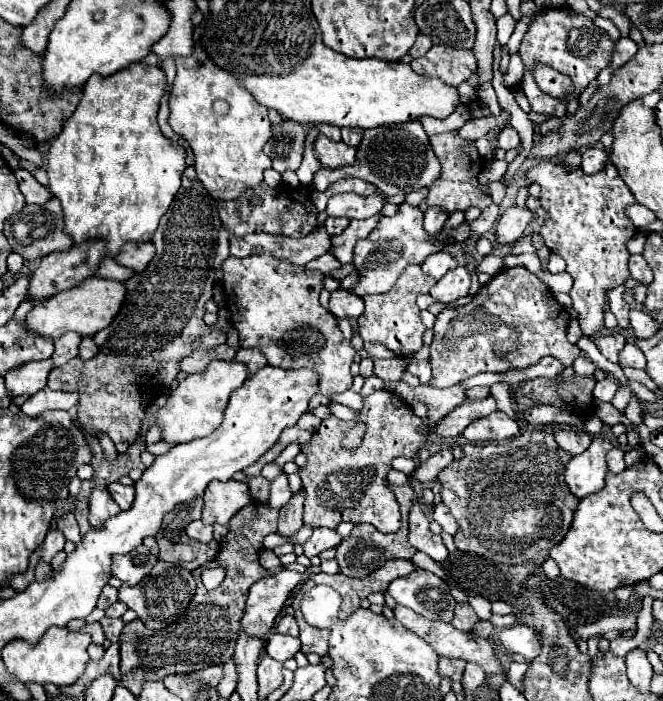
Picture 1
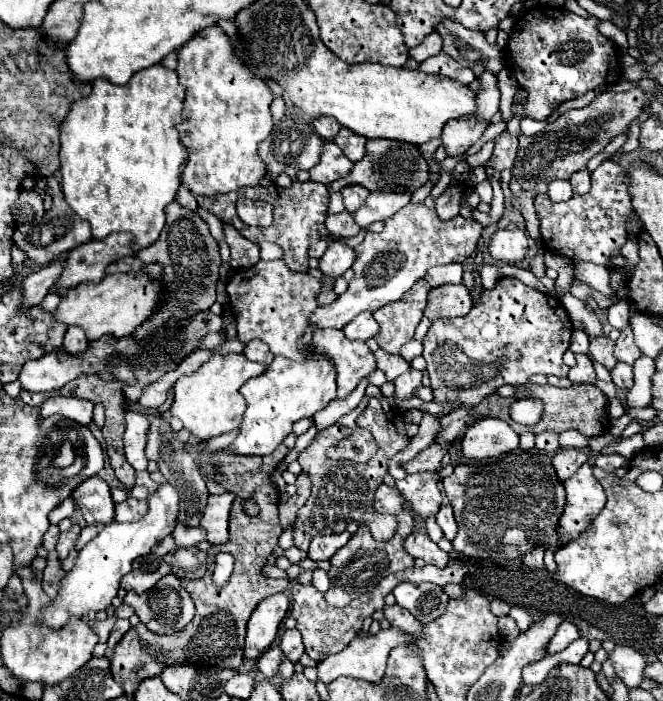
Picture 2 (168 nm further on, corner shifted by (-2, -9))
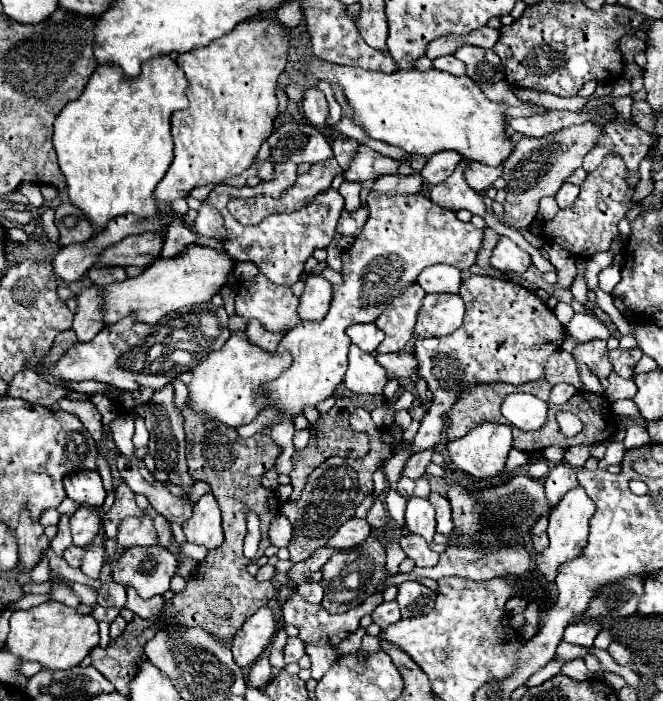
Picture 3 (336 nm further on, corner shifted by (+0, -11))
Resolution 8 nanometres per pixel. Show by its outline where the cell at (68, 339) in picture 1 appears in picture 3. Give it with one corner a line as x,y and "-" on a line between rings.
96,286
82,288
80,294
76,296
76,302
78,310
74,314
72,330
76,332
80,342
88,342
106,326
100,312
100,288

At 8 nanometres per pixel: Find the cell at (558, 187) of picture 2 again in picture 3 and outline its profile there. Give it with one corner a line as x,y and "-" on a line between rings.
546,196
546,198
542,198
540,200
540,216
548,222
548,220
552,220
552,216
558,212
560,208
556,206
556,200
554,200
554,196

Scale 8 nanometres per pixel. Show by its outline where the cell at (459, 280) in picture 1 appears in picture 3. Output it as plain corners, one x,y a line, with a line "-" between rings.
426,294
422,300
418,322
412,338
405,346
411,352
417,339
446,336
460,328
464,318
464,302
458,294

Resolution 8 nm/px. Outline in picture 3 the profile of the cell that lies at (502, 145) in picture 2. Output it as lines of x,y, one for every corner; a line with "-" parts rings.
470,162
466,168
464,168
464,180
468,180
468,186
474,190
474,192
482,192
486,190
488,186
494,184
494,180
502,174
502,166
498,168
488,168
484,164
478,164
478,162

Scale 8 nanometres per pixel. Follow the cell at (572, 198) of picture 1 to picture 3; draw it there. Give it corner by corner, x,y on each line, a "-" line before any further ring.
616,154
604,156
602,164
586,176
580,186
580,196
572,204
572,208
560,210
554,220
544,224
544,234
578,258
590,258
596,252
608,250
612,240
618,236
618,222
626,216
626,212
634,206
632,194
634,190
626,184
626,164

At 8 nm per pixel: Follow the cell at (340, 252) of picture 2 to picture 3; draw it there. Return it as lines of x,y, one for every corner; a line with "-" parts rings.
310,274
306,278
306,288
300,296
298,316
300,320
318,322
326,316
332,300
332,284
322,274

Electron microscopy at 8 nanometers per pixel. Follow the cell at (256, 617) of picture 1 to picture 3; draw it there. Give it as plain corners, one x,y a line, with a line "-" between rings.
264,606
242,624
240,632
230,642
230,650
236,664
240,668
250,666
270,644
274,632
276,632
274,612
268,606

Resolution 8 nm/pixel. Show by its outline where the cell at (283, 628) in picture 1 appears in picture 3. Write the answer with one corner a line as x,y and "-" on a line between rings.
288,638
288,644
284,648
284,662
290,664
290,662
298,662
302,656
304,656
304,642
298,640
298,638

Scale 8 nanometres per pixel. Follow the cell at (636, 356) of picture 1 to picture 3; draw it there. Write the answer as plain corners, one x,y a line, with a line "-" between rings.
612,372
608,376
608,382
610,382
610,386
604,392
604,396
606,396
608,402
620,400
620,398
632,398
636,394
636,384
632,380
620,378
616,372

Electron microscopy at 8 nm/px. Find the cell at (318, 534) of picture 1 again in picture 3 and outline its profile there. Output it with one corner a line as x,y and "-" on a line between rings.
350,518
348,522
344,522
338,532
328,540
328,546
332,548
352,548
360,542
364,542
370,534
370,526
366,524
364,518

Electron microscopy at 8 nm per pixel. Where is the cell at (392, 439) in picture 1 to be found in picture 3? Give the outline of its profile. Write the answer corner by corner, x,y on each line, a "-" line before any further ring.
354,410
354,426
370,436
368,454
360,460
350,460
350,458
339,456
328,458
312,472
312,476
308,476
308,484
304,486
304,490
300,494
300,500
288,500
280,508
280,514
284,514
294,528
294,536
290,540
290,546
288,546
292,562
302,562
302,560
310,558
316,548
324,546
332,538
332,534
348,518
354,516
358,504
368,494
372,494
372,488
374,488
372,474
380,466
380,460
392,452
392,448
382,442
382,432
372,422
368,412

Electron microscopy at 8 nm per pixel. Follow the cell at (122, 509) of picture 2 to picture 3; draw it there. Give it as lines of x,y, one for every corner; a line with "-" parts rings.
140,516
140,518
126,518
120,528
118,528
118,536
116,542
122,548
128,546
154,546
158,540
156,530
152,526
152,518
150,516

